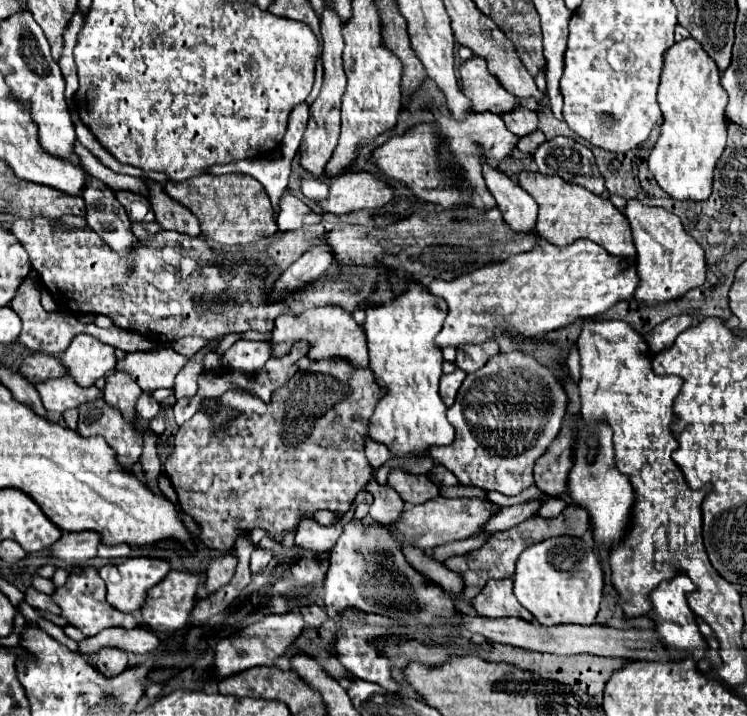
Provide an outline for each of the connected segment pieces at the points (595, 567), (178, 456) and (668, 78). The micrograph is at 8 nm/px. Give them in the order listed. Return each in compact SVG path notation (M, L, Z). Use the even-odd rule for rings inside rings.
M563 535L527 547L517 559L513 585L519 603L531 611L541 625L591 625L599 613L603 595L603 571L589 539Z
M329 357L313 361L305 371L297 371L273 393L269 403L263 403L247 391L243 393L243 389L231 389L217 399L207 399L205 405L209 411L197 411L179 427L173 451L163 463L177 491L181 509L201 527L201 541L215 551L221 551L221 541L231 549L237 531L251 531L255 527L265 529L273 541L281 541L281 531L295 531L303 515L311 517L319 509L335 511L337 519L341 519L355 495L373 477L373 467L365 459L365 439L369 439L369 419L375 407L367 407L367 401L379 401L385 393L369 367L355 367L343 357ZM211 405L215 409L231 407L239 413L237 417L227 417L227 425L215 427Z
M689 37L665 51L661 85L659 85L659 107L663 111L663 125L661 125L661 135L649 155L649 171L653 173L661 189L667 191L673 199L705 201L711 195L713 169L727 141L725 105L727 105L727 93L721 85L721 71L717 63L705 53L699 41Z

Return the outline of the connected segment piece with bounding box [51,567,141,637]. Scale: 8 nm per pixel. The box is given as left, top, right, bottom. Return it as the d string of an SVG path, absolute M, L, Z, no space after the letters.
M83 567L81 575L69 575L67 583L63 587L57 587L53 591L51 599L55 605L59 605L61 617L67 619L69 625L77 627L85 637L97 635L99 631L103 631L107 627L137 627L137 625L141 625L139 615L135 619L135 615L121 613L119 609L113 609L113 605L107 603L103 579L97 575L95 567Z

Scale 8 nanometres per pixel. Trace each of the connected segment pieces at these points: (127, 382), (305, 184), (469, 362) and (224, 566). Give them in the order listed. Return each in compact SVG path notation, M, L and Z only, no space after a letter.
M113 371L111 375L107 375L107 387L103 389L103 393L107 405L117 409L127 421L131 421L135 417L135 403L143 391L131 377Z
M301 179L301 193L313 201L327 197L327 183L321 179Z
M489 339L485 343L469 343L457 349L457 367L463 369L465 373L475 373L477 369L481 369L493 355L499 353L499 345L495 339Z
M229 553L229 555L211 559L205 567L205 575L207 575L205 589L209 593L215 593L219 587L223 587L227 581L231 581L233 573L235 573L235 555Z

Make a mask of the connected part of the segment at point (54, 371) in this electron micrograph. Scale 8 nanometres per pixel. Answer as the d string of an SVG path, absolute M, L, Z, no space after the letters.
M33 353L25 357L19 367L19 375L23 375L33 385L53 379L53 377L63 377L65 373L67 371L63 371L63 365L59 365L55 357L43 355L43 353Z

